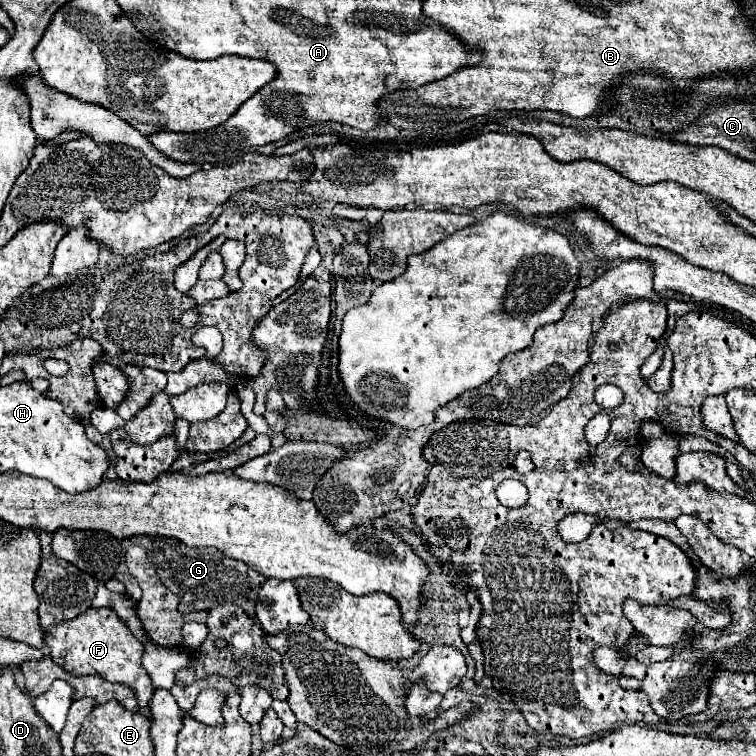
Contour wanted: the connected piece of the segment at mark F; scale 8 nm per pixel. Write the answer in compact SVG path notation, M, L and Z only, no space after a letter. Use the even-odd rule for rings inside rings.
M88 609L72 621L62 621L46 629L46 645L50 647L50 657L70 675L98 675L112 683L124 683L136 693L138 707L150 711L148 705L156 687L150 681L146 669L142 669L142 643L122 625L112 609Z

